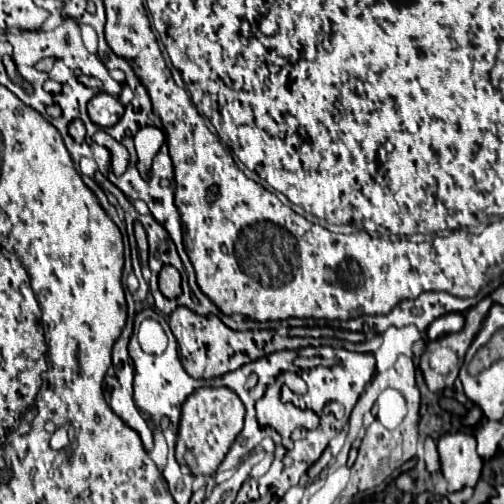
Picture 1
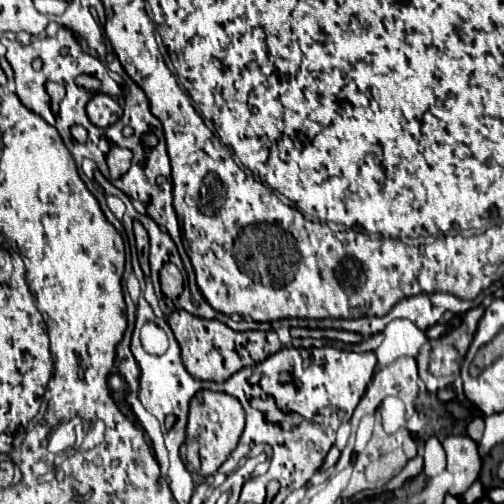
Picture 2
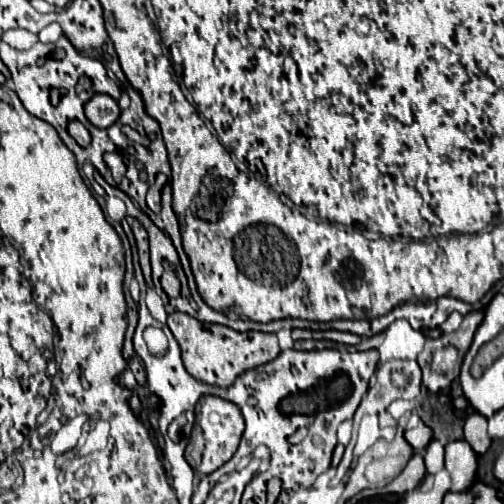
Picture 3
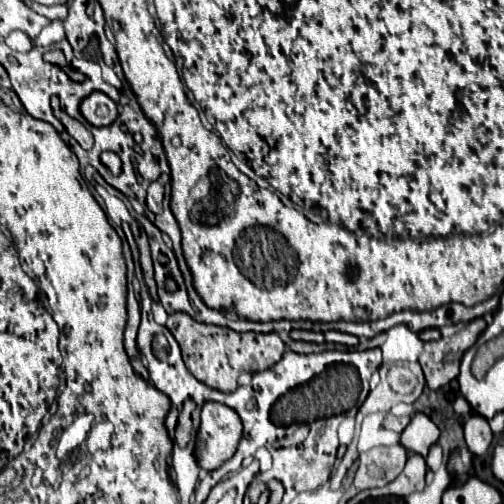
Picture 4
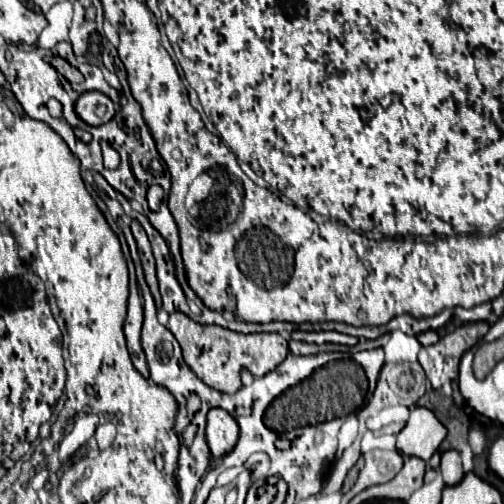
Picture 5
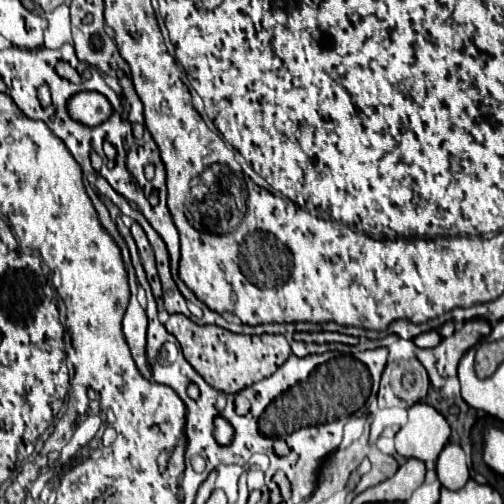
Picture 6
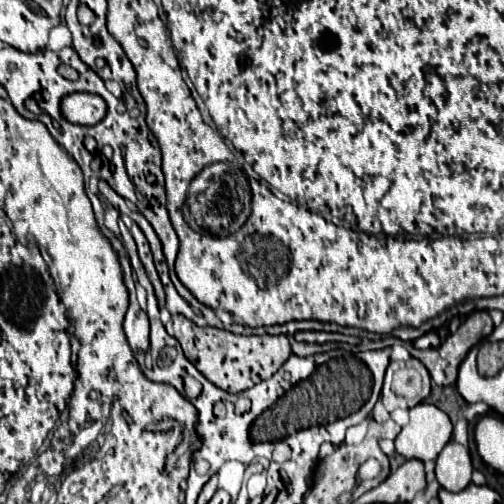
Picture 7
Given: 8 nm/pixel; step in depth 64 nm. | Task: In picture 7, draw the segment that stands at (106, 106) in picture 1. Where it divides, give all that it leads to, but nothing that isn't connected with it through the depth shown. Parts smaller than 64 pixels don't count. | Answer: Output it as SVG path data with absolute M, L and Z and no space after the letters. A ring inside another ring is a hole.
M74 92L62 98L62 116L72 124L94 126L106 116L106 102L96 94Z

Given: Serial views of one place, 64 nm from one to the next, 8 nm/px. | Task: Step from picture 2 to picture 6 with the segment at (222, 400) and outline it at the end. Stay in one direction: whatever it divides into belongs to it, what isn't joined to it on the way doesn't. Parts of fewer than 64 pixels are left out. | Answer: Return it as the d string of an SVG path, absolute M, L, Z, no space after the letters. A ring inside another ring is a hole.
M216 418L216 440L220 440L220 444L228 444L228 440L232 440L232 426L226 420Z

